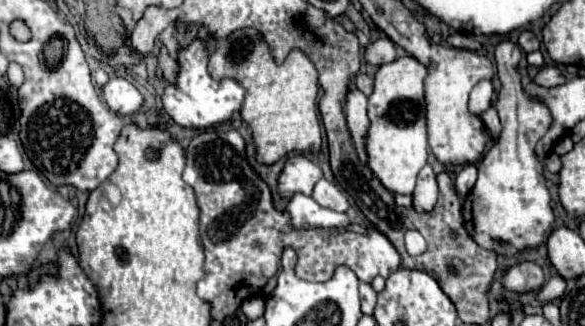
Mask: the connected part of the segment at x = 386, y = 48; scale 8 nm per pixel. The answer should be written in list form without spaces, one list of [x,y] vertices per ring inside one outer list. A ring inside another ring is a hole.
[[[380,38],[372,44],[368,44],[366,52],[364,52],[364,60],[372,66],[382,66],[382,64],[388,64],[388,62],[396,60],[394,42],[388,40],[388,38]]]

